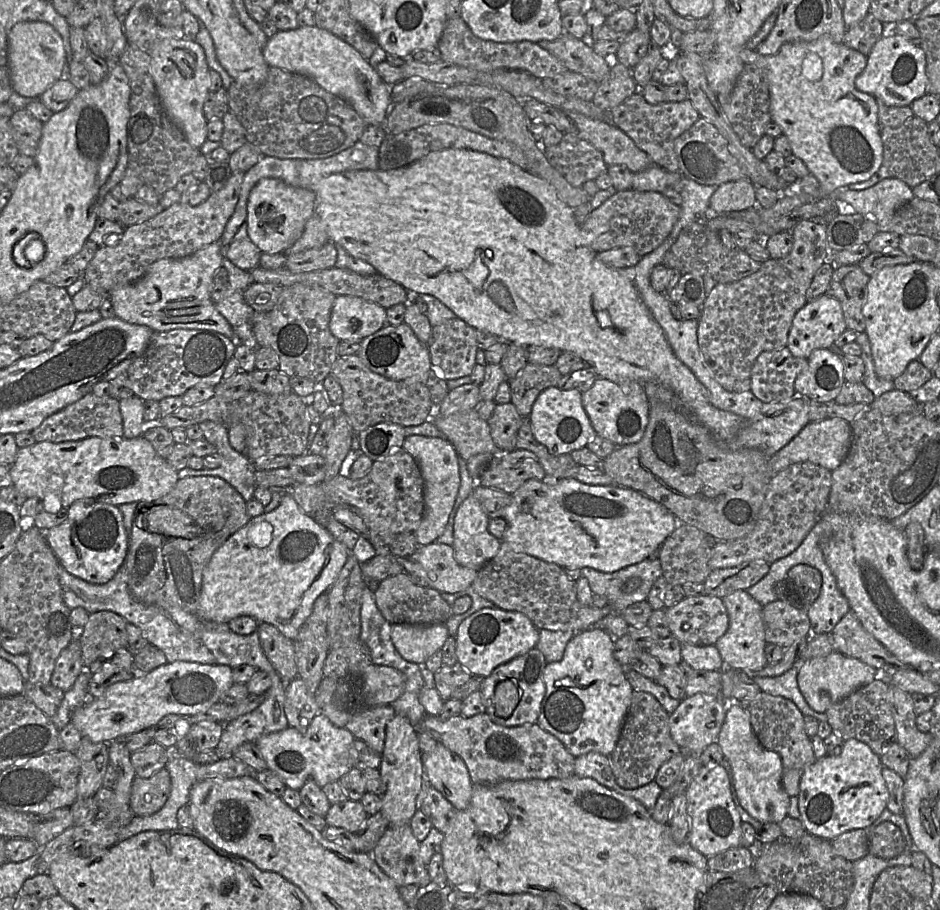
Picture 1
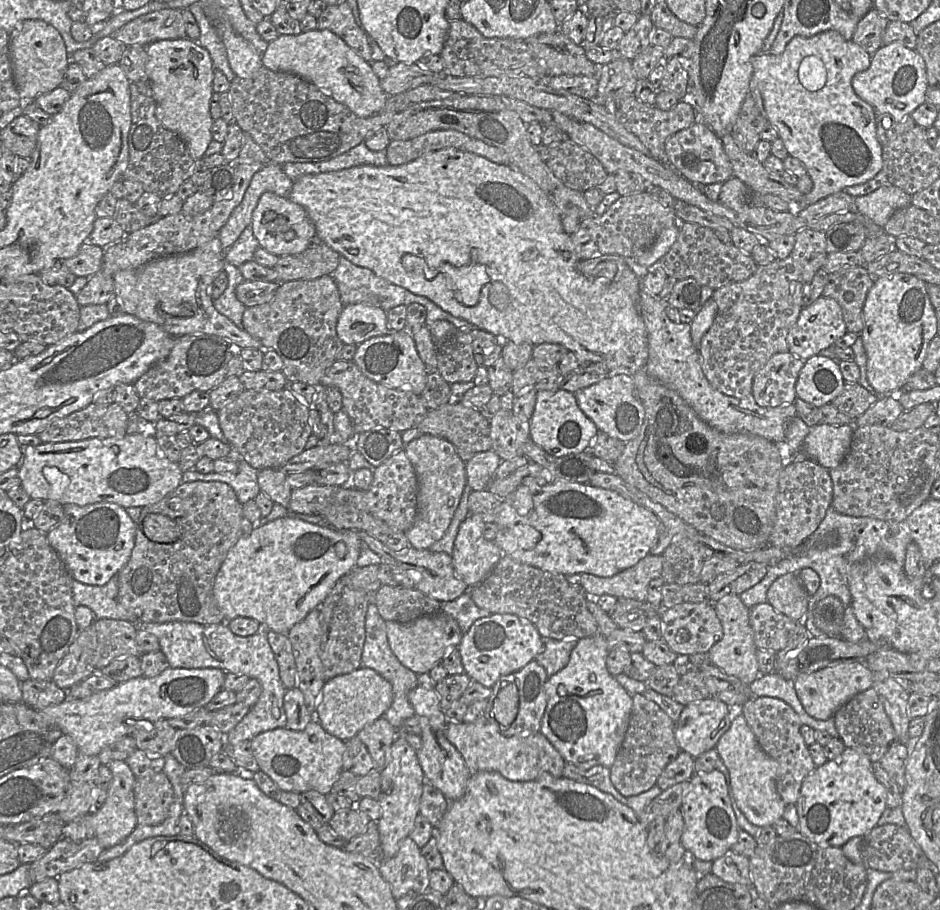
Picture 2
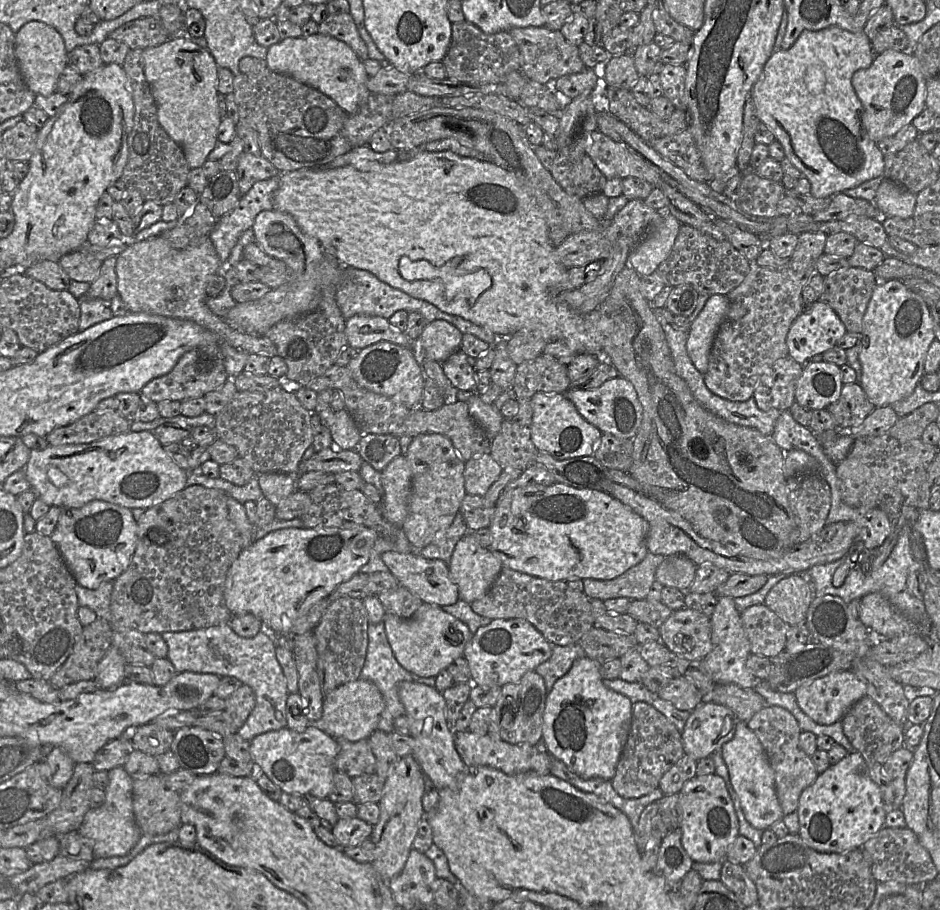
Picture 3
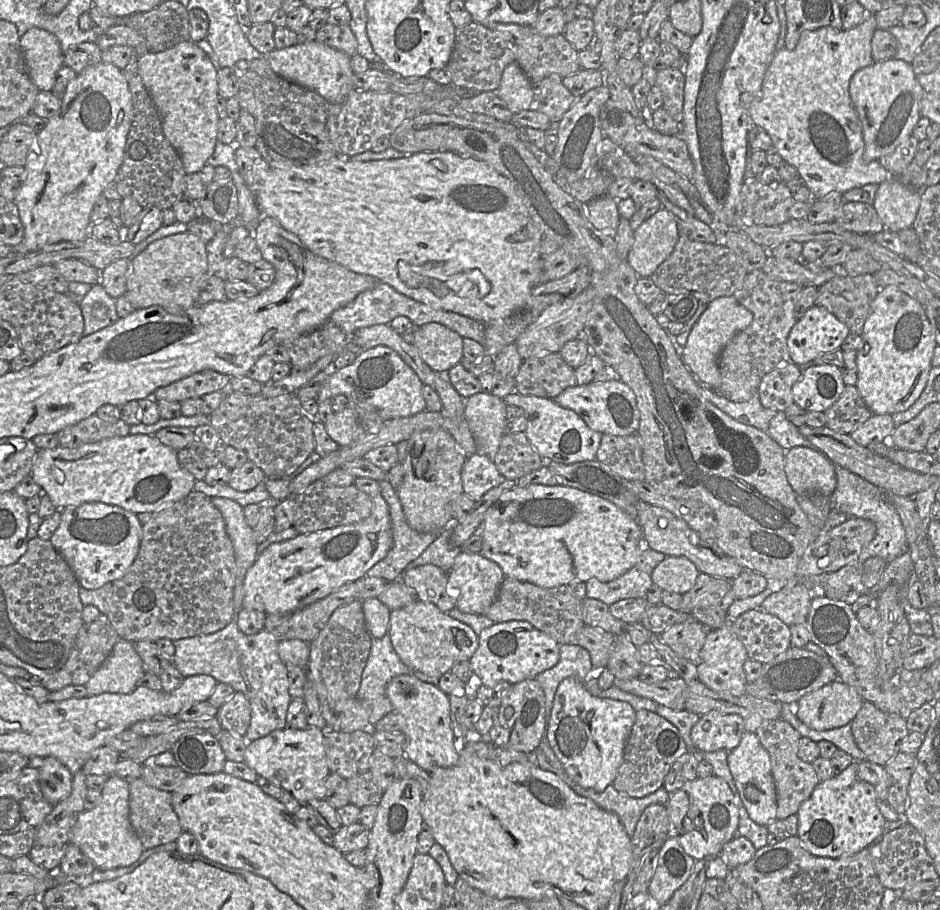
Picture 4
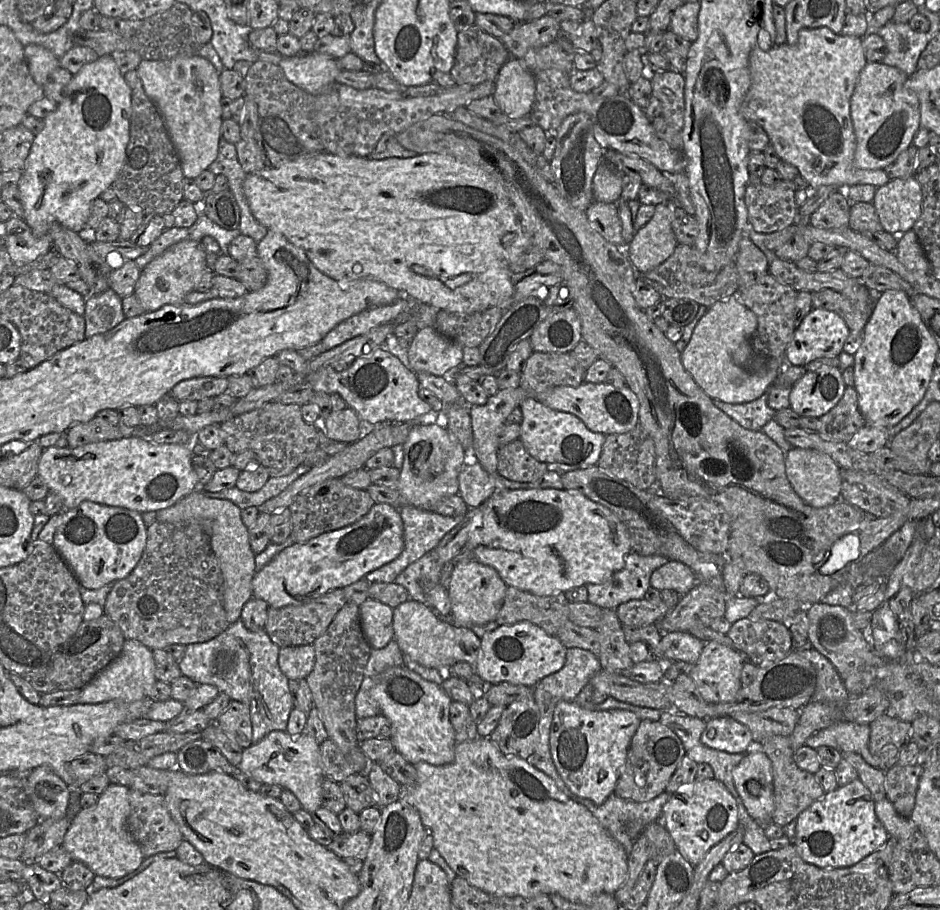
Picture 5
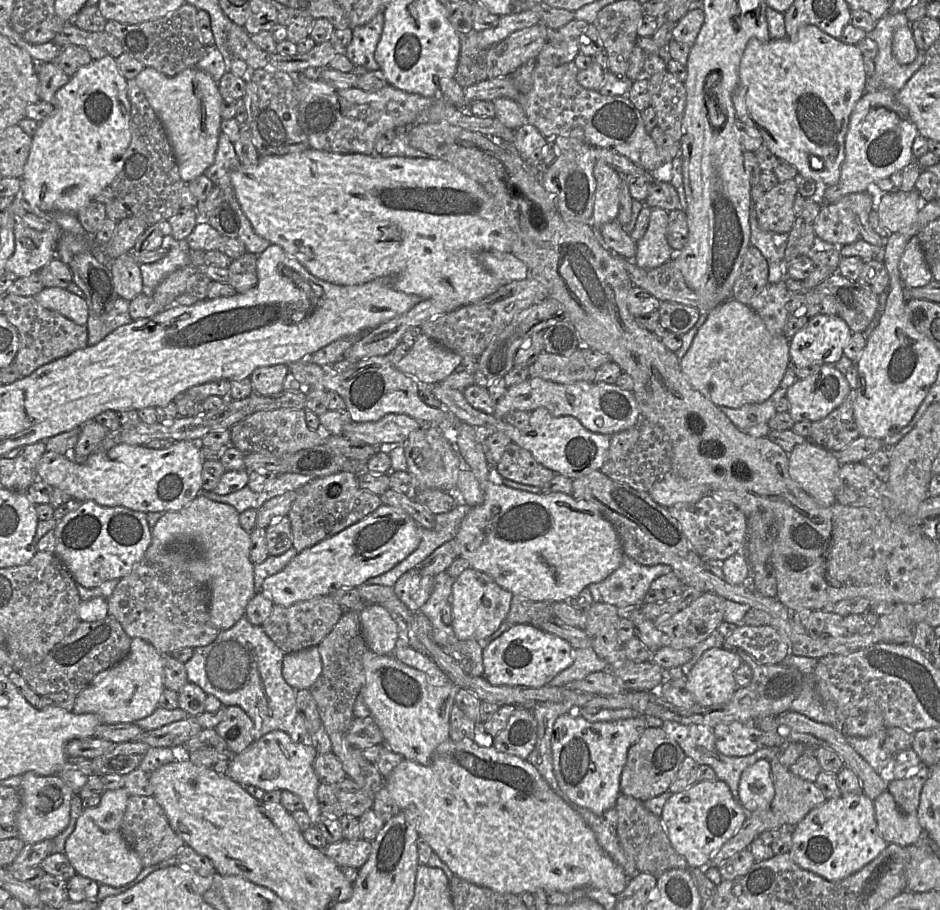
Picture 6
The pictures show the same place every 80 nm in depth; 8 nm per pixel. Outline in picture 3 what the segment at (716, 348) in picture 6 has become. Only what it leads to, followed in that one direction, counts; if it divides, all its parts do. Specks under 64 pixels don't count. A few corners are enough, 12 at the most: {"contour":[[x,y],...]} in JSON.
{"contour":[[726,295],[709,296],[691,323],[686,350],[705,374],[720,325],[746,309]]}

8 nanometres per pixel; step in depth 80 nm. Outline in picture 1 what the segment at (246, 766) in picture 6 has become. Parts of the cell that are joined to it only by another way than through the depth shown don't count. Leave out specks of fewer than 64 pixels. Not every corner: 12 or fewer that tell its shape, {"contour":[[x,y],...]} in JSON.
{"contour":[[318,712],[307,731],[256,741],[270,770],[299,791],[355,765],[355,737]]}

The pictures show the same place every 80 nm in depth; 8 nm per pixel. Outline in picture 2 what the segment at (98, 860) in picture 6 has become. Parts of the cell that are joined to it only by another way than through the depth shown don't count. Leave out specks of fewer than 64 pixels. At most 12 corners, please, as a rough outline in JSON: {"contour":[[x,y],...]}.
{"contour":[[124,760],[108,766],[108,797],[91,812],[104,850],[138,825],[135,775]]}

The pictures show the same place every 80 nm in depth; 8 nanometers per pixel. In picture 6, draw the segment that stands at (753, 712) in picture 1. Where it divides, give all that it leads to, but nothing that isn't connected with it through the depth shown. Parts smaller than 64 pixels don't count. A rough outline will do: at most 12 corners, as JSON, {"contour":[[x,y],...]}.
{"contour":[[778,757],[769,763],[771,809],[795,826],[827,800],[815,782],[794,775]]}

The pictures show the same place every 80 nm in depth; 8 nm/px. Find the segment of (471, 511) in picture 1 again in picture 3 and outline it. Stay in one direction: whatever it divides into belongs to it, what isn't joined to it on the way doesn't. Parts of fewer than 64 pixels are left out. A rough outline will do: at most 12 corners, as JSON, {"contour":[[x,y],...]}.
{"contour":[[468,531],[449,563],[459,599],[489,591],[503,567]]}

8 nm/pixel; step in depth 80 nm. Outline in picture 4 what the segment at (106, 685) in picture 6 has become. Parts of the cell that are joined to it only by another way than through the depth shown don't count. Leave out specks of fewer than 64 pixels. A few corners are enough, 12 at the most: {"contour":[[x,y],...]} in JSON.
{"contour":[[120,638],[85,684],[88,696],[130,694],[144,673],[134,643]]}

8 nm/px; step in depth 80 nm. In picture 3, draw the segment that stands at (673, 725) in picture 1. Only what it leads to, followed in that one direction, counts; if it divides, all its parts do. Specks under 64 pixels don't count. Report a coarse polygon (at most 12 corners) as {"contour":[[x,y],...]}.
{"contour":[[700,703],[681,732],[686,755],[710,756],[740,721],[721,704]]}

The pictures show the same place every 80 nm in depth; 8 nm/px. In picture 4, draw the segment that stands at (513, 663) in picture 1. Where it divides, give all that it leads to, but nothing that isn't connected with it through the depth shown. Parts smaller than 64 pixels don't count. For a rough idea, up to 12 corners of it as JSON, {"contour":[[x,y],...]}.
{"contour":[[537,679],[511,684],[487,735],[533,755],[546,732]]}

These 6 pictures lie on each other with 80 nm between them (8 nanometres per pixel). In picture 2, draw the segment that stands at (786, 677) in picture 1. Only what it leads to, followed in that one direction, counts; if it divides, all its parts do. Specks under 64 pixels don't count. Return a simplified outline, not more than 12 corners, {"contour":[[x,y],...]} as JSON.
{"contour":[[776,672],[757,677],[753,696],[785,701],[802,724],[839,738],[833,717],[818,720],[806,712],[793,680]]}

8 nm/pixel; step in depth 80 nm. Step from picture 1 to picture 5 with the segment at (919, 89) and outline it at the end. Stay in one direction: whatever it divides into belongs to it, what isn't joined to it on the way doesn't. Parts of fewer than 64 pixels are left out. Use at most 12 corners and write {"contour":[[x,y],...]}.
{"contour":[[872,62],[850,102],[854,164],[885,169],[912,144],[917,94]]}

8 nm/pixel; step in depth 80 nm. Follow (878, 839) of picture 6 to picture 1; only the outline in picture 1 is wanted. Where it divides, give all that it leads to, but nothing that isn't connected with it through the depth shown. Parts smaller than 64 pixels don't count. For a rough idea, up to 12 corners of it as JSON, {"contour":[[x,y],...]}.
{"contour":[[848,739],[800,781],[807,833],[832,840],[887,808],[881,757]]}

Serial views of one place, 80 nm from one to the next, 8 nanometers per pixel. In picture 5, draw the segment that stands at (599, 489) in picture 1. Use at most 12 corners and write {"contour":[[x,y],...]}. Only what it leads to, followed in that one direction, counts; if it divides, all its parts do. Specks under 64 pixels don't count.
{"contour":[[498,488],[467,543],[508,586],[602,584],[624,523],[566,489]]}

